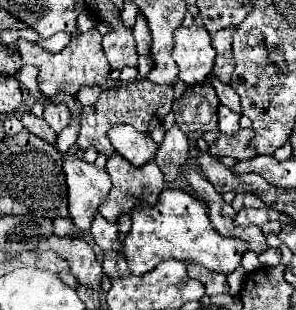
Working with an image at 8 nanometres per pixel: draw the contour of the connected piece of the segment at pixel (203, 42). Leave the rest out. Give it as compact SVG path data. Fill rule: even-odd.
M179 26L175 30L173 58L179 66L179 80L189 86L205 84L213 70L215 48L211 46L211 36L203 26Z

